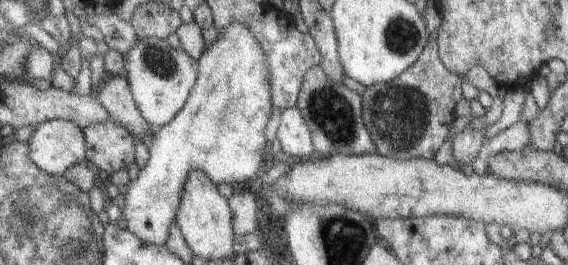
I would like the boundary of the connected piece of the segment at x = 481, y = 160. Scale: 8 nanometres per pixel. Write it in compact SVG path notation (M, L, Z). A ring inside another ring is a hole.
M520 120L505 130L486 136L476 154L477 158L471 164L472 171L475 174L486 173L486 166L495 153L521 150L527 144L528 138L527 124Z

